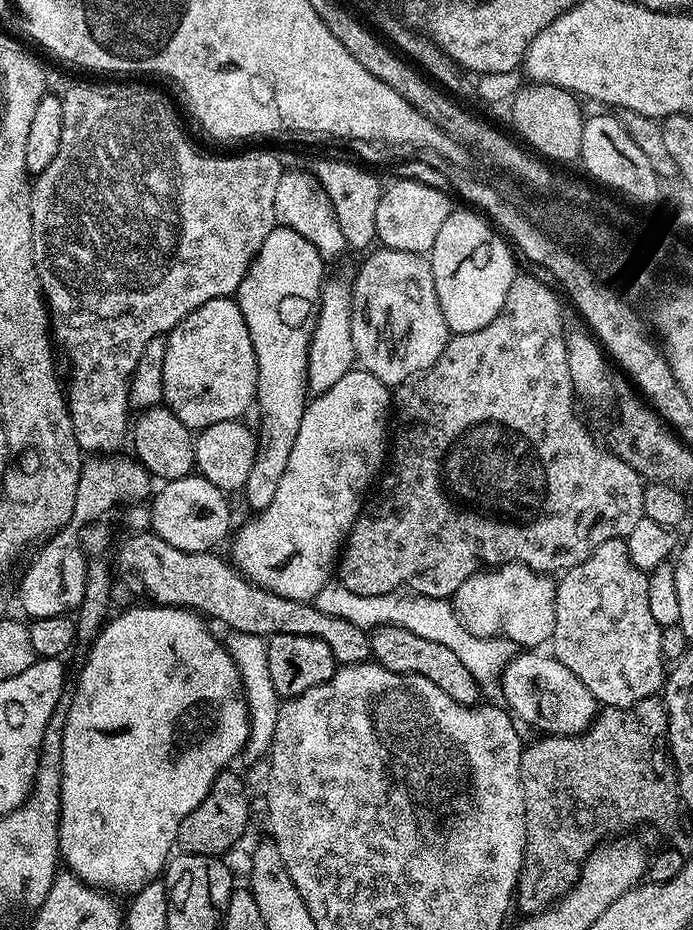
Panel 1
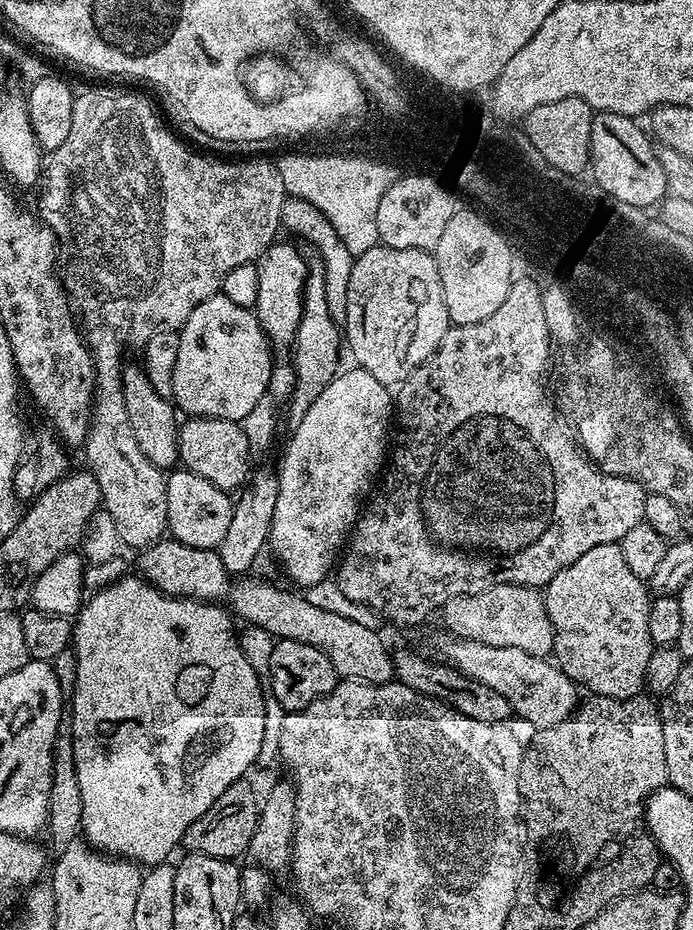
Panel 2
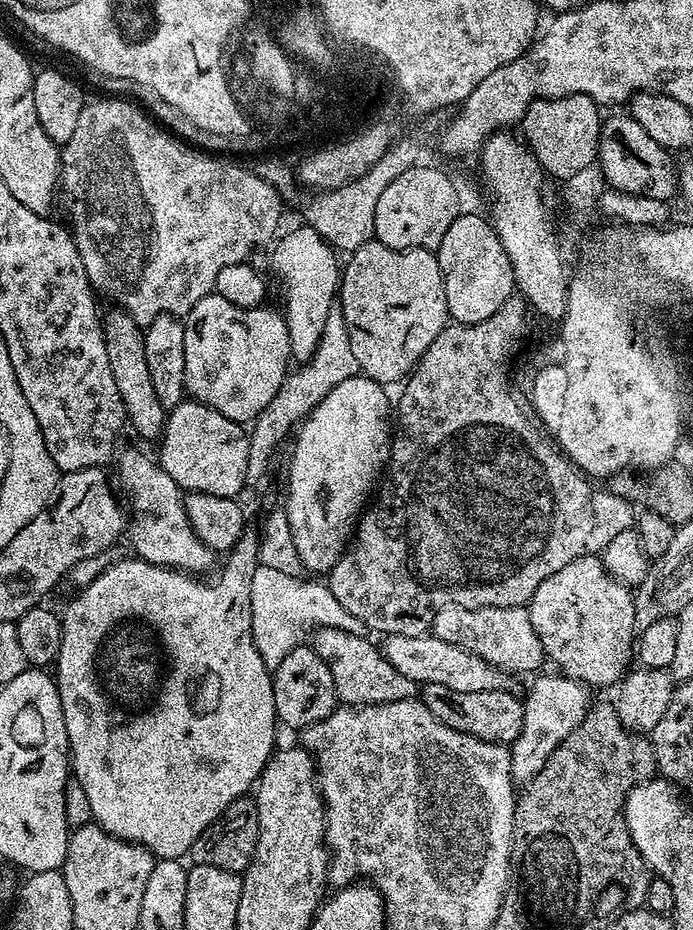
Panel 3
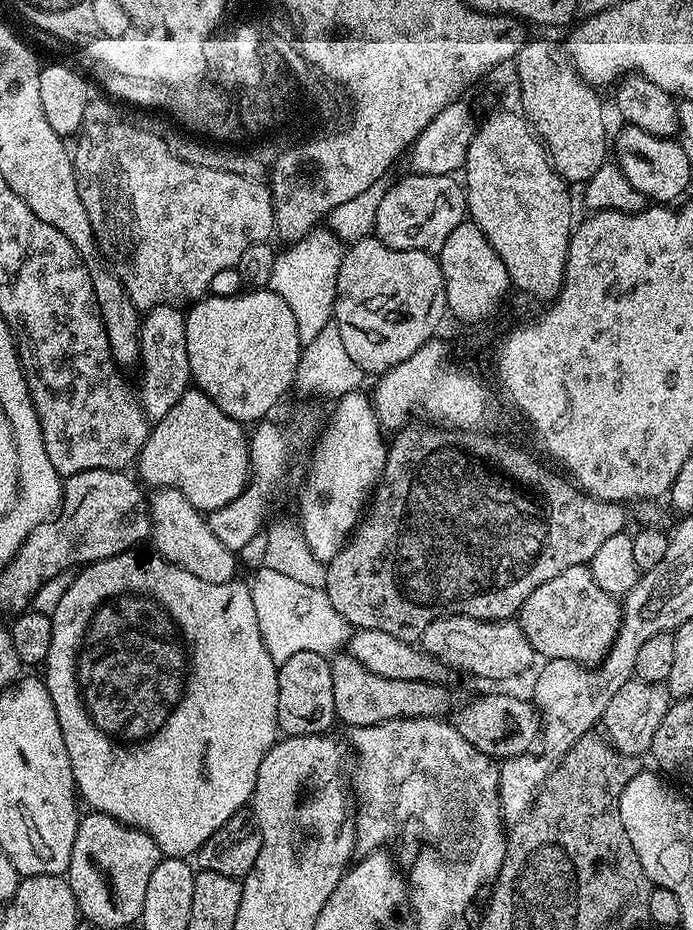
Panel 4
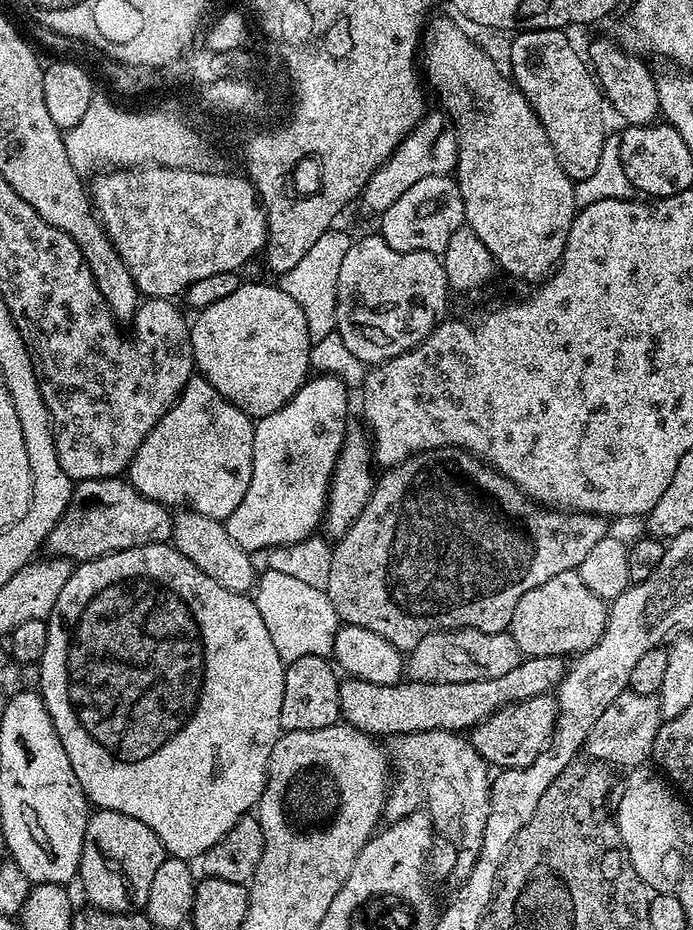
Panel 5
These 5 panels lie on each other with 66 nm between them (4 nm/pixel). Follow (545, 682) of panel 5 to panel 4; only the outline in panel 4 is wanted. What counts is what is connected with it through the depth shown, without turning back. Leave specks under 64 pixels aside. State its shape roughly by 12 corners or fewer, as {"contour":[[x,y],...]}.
{"contour":[[331,661],[337,721],[351,729],[444,714],[440,682]]}

